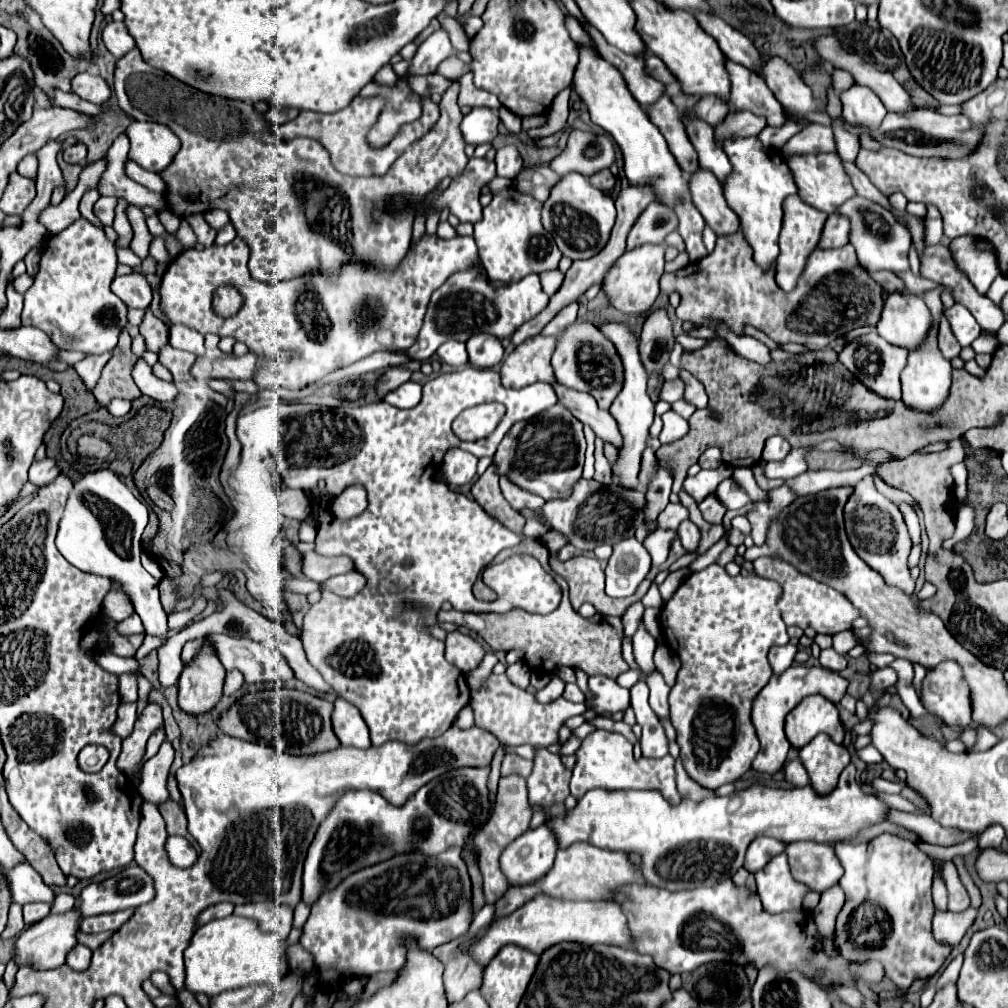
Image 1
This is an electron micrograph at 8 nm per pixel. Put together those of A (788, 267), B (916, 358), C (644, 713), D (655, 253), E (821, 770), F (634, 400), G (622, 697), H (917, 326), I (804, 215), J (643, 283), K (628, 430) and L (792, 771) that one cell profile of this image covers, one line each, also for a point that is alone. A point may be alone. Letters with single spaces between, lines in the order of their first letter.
A I
B
C
D J
E
F K
G
H
L

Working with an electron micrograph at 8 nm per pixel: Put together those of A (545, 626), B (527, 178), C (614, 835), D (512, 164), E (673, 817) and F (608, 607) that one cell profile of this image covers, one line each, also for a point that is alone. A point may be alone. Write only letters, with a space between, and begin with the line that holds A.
A
B
C E
D
F

